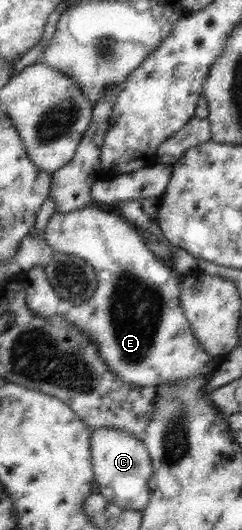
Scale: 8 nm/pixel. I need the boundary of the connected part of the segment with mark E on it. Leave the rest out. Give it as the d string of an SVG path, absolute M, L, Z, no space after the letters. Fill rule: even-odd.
M95 203L67 213L55 211L44 230L45 241L54 252L77 255L91 264L97 282L93 297L85 303L72 306L62 317L79 331L86 333L88 339L95 341L100 356L109 365L109 369L117 373L121 381L127 381L131 385L141 388L157 387L187 380L192 375L208 375L218 367L219 359L205 353L185 317L179 301L181 283L185 280L185 275L158 258L148 248L142 234L117 210L100 207Z

